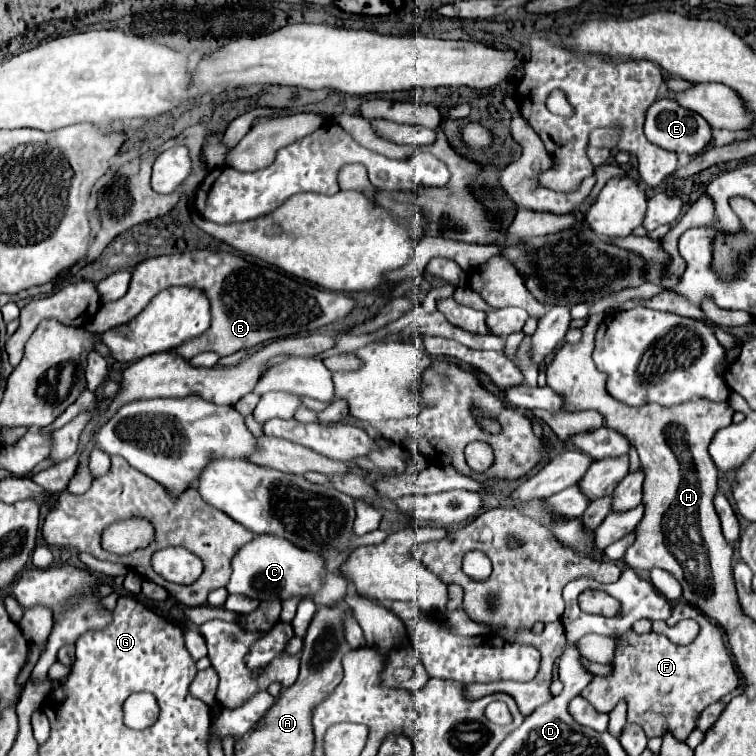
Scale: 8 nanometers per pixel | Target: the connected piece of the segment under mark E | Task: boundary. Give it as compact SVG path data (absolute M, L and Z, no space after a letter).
M660 99L654 105L650 105L650 109L646 111L644 133L646 133L648 141L652 141L654 145L658 145L658 147L662 147L666 151L696 155L696 153L700 153L710 143L710 139L712 139L710 131L712 129L710 129L710 125L706 123L706 119L702 115L680 107L672 99Z

